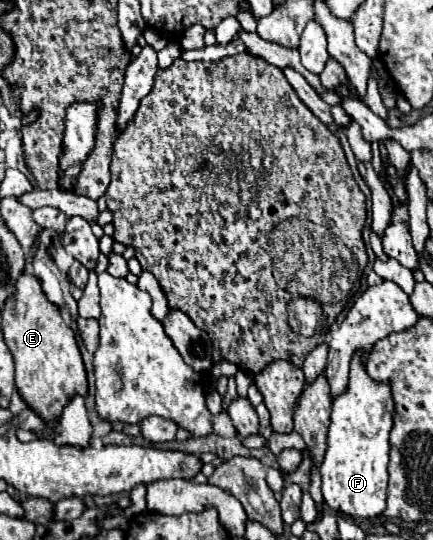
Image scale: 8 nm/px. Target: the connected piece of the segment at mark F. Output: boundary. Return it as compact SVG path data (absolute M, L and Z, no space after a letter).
M356 354L350 366L350 386L346 394L332 400L332 416L328 428L328 448L320 468L324 502L332 510L350 514L352 518L374 520L386 510L388 486L388 434L392 426L394 400L390 386L374 382Z

